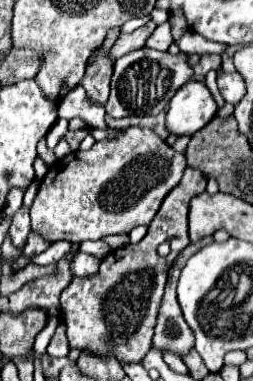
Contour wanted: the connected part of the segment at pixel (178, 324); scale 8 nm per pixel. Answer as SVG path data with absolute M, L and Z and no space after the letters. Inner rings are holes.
M204 236L198 242L190 242L174 260L174 266L170 268L168 274L168 284L164 290L164 298L162 298L162 306L160 306L160 314L158 314L158 324L156 324L156 334L154 334L154 348L158 350L172 350L178 356L188 354L188 350L194 346L194 336L192 330L188 328L186 320L182 318L182 310L180 304L176 300L176 284L178 284L178 276L180 270L184 268L186 260L198 252L200 248L204 248L206 244L210 244L214 238L212 236Z

